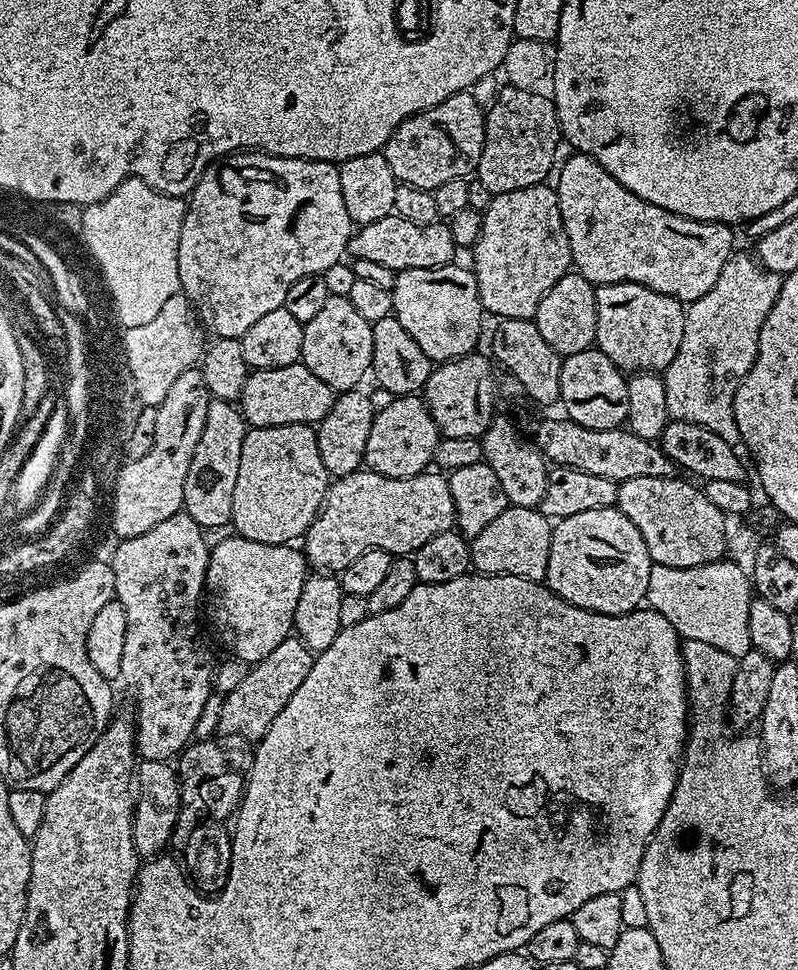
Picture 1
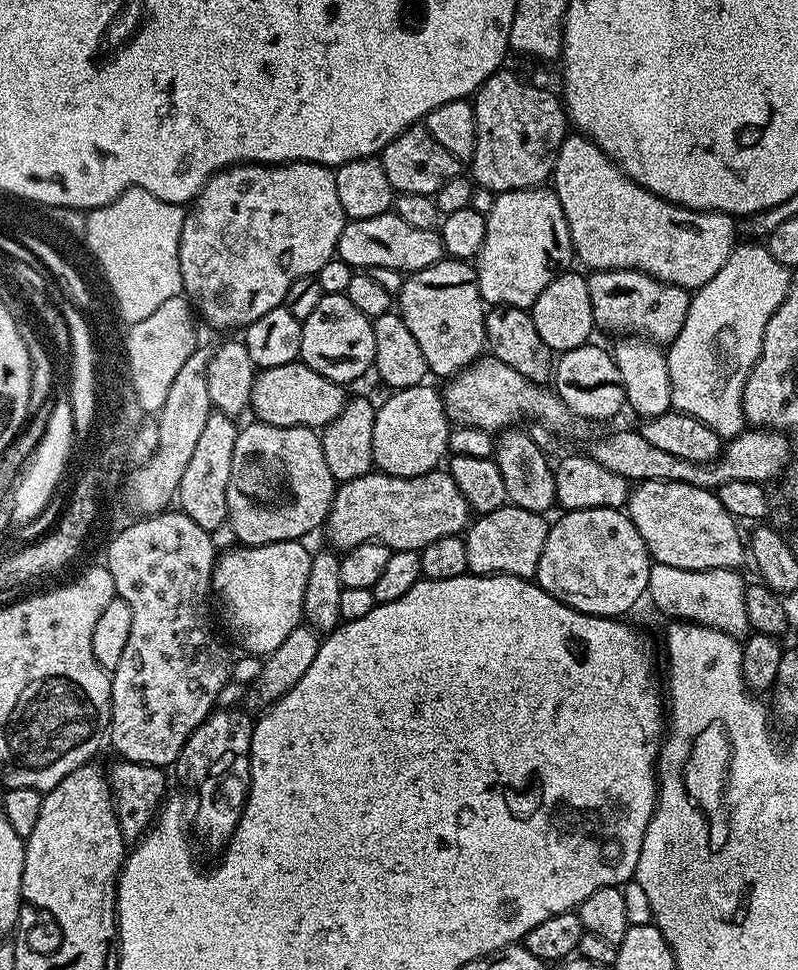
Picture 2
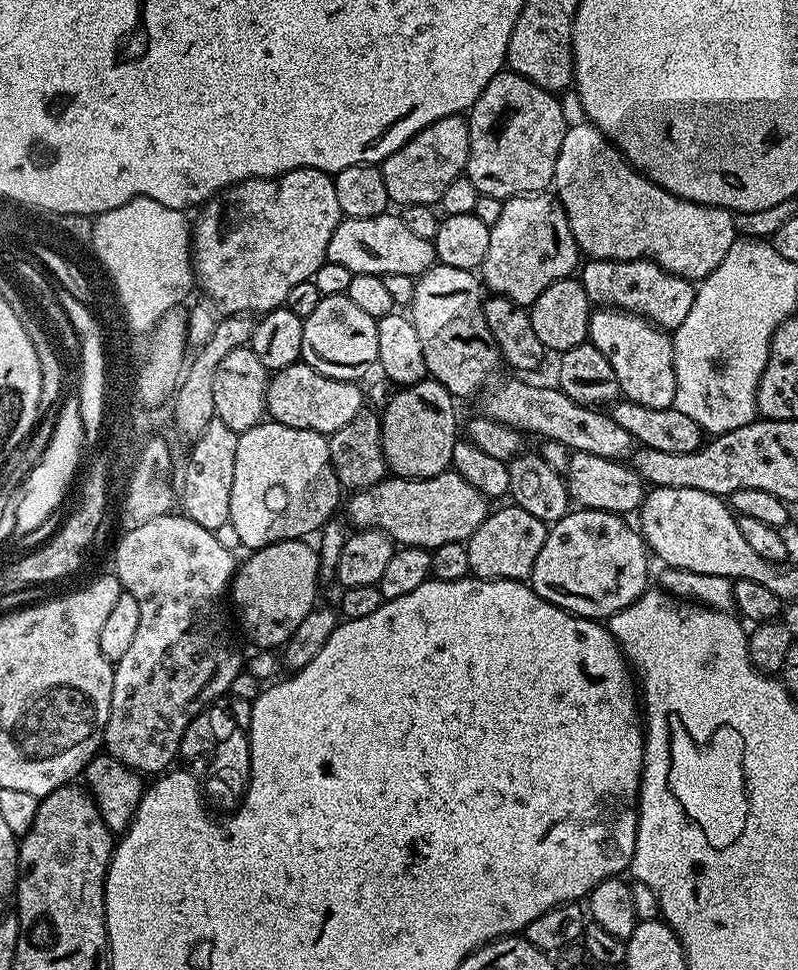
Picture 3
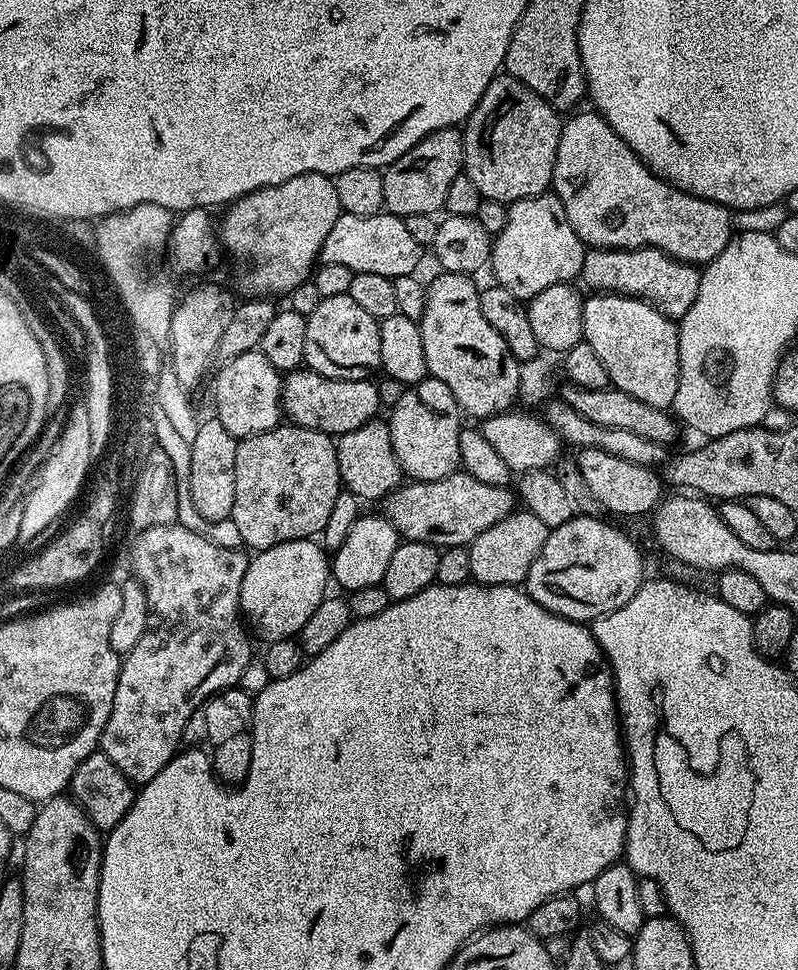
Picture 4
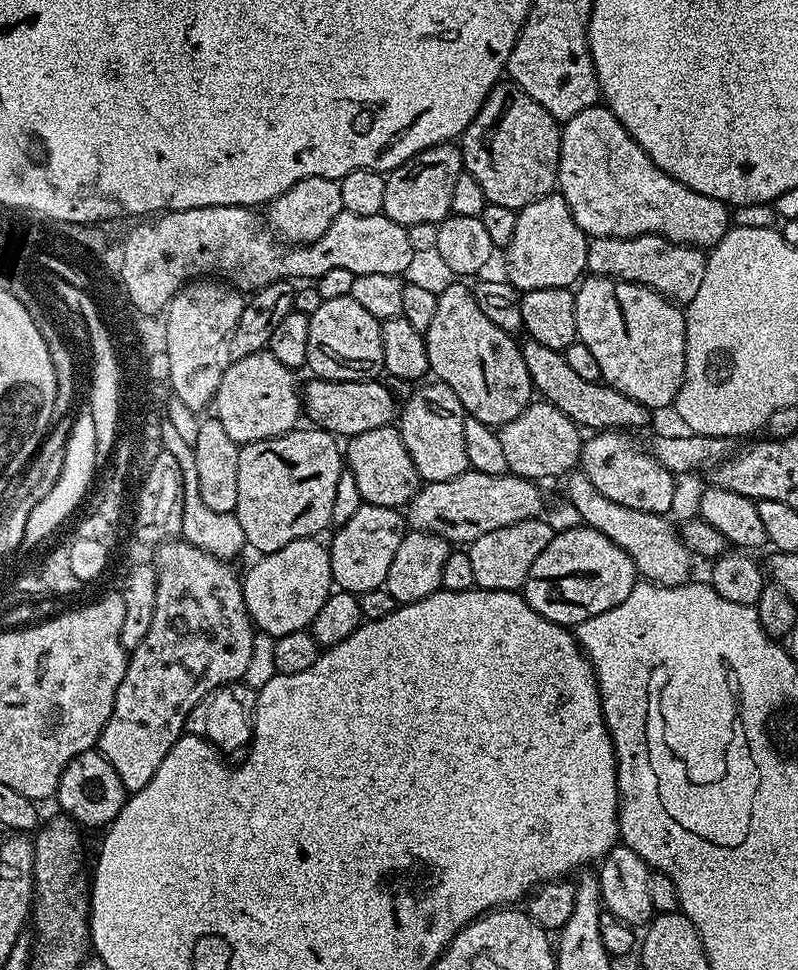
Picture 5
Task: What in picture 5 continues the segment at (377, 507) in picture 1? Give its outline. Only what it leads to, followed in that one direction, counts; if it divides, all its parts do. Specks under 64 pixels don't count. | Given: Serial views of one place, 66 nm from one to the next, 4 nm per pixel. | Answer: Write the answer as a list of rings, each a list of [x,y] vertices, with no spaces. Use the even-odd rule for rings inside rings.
[[[469,470],[446,482],[425,483],[406,506],[406,520],[417,532],[440,536],[452,546],[467,546],[482,538],[482,534],[490,534],[490,530],[539,517],[546,508],[540,488],[537,481],[521,476]]]

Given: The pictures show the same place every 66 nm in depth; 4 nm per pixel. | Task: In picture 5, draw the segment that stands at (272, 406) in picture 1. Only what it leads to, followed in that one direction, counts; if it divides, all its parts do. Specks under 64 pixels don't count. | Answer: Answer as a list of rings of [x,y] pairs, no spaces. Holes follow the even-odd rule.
[[[319,378],[309,379],[309,384],[306,383],[302,388],[302,412],[305,417],[308,416],[313,425],[317,428],[321,428],[322,430],[326,430],[327,432],[331,432],[333,436],[337,438],[351,438],[357,436],[358,434],[362,434],[365,430],[374,430],[378,426],[382,426],[383,424],[392,424],[393,421],[397,419],[398,416],[398,403],[394,397],[391,396],[390,391],[386,390],[386,386],[379,379],[373,378],[370,380],[322,380]]]

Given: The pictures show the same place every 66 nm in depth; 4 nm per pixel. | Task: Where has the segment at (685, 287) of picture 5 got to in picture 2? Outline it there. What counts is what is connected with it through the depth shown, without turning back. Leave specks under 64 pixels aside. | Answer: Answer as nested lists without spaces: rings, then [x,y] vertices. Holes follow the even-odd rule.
[[[638,270],[592,272],[588,276],[588,289],[597,329],[605,328],[608,332],[620,332],[616,334],[661,346],[670,345],[678,338],[692,301],[689,289],[664,284]]]

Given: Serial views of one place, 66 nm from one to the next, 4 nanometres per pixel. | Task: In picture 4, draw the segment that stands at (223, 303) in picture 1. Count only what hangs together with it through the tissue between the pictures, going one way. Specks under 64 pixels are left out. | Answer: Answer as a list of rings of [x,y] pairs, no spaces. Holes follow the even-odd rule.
[[[317,172],[298,174],[298,178],[290,178],[290,182],[254,190],[241,200],[232,201],[227,205],[225,212],[228,213],[218,220],[222,229],[222,240],[226,248],[228,243],[229,250],[241,264],[240,288],[248,298],[277,298],[276,296],[280,295],[283,297],[293,292],[299,284],[305,283],[317,267],[322,242],[326,242],[326,234],[330,234],[334,222],[338,222],[342,214],[335,179]]]

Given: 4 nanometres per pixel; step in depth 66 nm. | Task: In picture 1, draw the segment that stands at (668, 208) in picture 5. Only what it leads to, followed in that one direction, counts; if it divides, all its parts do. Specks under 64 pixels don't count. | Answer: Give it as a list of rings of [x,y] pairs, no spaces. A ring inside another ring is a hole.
[[[584,152],[572,154],[562,164],[559,165],[560,177],[554,181],[558,210],[562,214],[566,238],[570,242],[572,268],[582,278],[586,278],[594,286],[634,282],[650,290],[658,290],[658,294],[670,294],[685,302],[702,298],[702,294],[709,292],[710,286],[718,282],[722,266],[726,266],[726,262],[734,255],[733,229],[729,225],[682,218],[678,214],[662,210],[662,206],[654,206],[638,198],[638,194],[626,190],[626,186],[622,186],[618,178],[606,174],[606,170],[602,170],[602,166]]]

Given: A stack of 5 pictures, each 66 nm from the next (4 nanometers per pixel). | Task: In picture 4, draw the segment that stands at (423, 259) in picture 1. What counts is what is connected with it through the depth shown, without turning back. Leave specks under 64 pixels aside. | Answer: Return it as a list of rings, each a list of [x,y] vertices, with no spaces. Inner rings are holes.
[[[346,212],[340,215],[338,222],[334,222],[330,234],[326,234],[326,242],[322,242],[319,263],[335,262],[337,266],[350,266],[354,273],[365,272],[396,277],[417,271],[420,252],[422,245],[414,242],[401,217],[391,214],[355,216]]]

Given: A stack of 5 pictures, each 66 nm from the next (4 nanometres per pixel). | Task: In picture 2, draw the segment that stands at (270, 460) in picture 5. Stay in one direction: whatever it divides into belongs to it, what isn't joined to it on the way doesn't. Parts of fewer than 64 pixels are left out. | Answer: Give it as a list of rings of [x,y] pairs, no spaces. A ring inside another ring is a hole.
[[[251,422],[239,429],[234,442],[234,466],[230,466],[230,486],[226,490],[227,527],[234,530],[241,545],[269,544],[283,540],[303,541],[328,518],[338,481],[326,466],[322,442],[315,428],[291,428]]]

